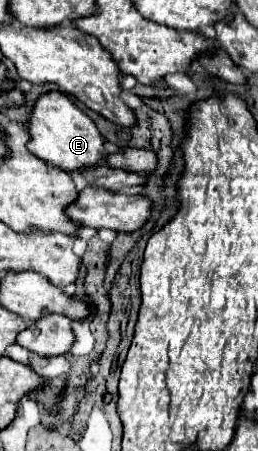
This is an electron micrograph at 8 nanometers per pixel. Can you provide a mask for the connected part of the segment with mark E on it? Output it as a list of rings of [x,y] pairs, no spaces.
[[[57,90],[45,92],[35,100],[35,106],[27,120],[27,130],[31,136],[27,142],[27,150],[35,152],[35,156],[47,160],[49,164],[55,164],[57,168],[67,168],[67,172],[99,164],[103,156],[107,156],[107,152],[103,150],[103,138],[95,122]]]

